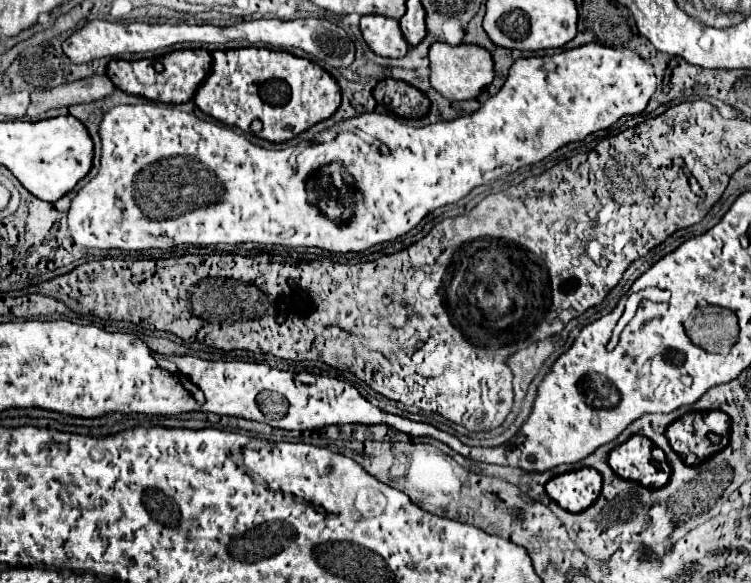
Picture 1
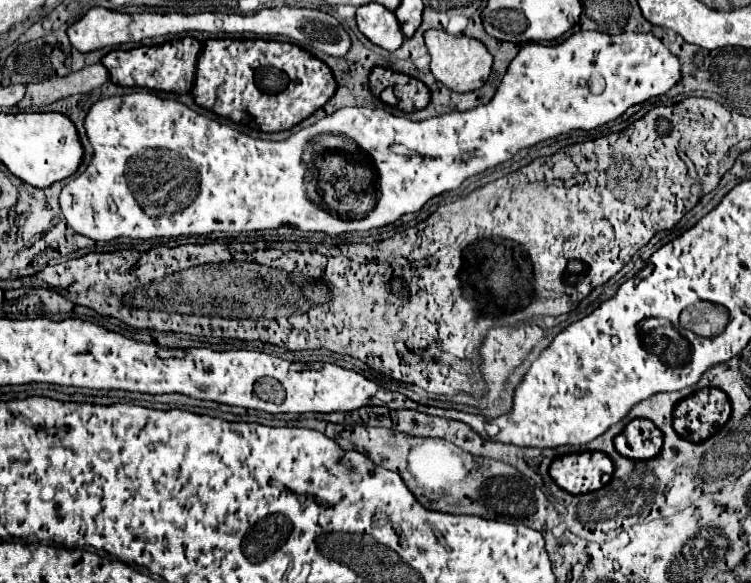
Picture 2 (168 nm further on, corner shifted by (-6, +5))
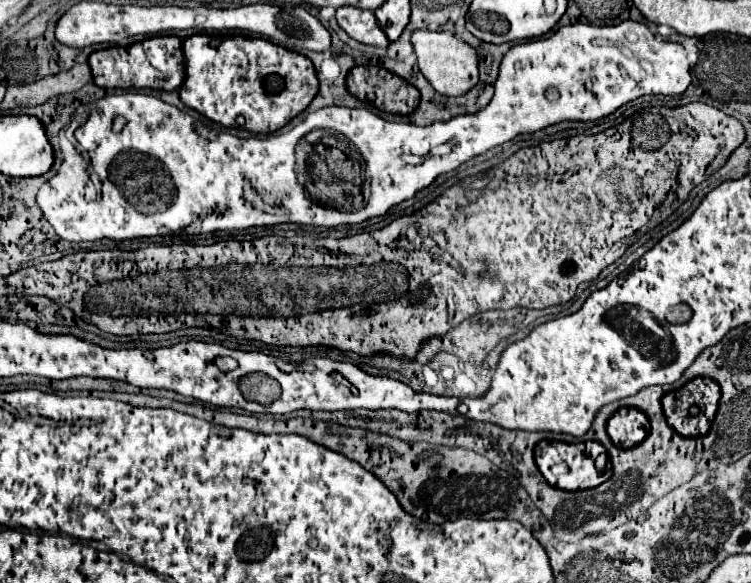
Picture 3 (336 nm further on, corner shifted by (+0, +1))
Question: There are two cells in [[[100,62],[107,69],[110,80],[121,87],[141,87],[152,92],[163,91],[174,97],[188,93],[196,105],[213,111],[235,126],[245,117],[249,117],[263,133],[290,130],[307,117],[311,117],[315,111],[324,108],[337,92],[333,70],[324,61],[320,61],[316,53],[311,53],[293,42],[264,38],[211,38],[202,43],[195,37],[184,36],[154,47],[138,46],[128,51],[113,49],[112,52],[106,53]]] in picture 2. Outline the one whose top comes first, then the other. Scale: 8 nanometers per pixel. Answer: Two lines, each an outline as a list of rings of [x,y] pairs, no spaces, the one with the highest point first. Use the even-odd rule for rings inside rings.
[[[184,36],[154,47],[138,46],[128,51],[113,49],[112,52],[106,53],[100,62],[107,69],[110,80],[121,87],[141,87],[152,92],[163,91],[168,96],[176,97],[190,94],[193,89],[197,60],[203,44],[204,42],[198,41],[195,37]]]
[[[211,38],[205,41],[197,60],[195,75],[190,95],[196,105],[213,111],[235,126],[245,117],[249,117],[263,133],[290,130],[307,117],[311,117],[315,111],[324,108],[337,92],[333,70],[324,61],[320,61],[316,53],[311,53],[293,42],[271,41],[264,38]]]

